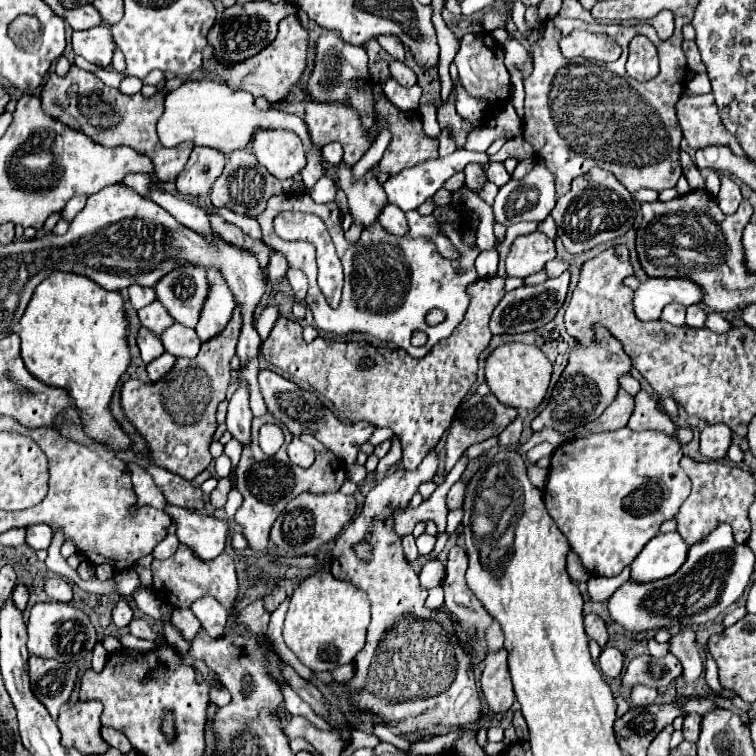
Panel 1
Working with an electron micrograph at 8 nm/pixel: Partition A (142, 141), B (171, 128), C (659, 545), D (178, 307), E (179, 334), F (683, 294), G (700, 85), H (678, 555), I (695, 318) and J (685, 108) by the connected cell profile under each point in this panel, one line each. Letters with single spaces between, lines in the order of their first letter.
A
B
C H
D
E
F
G
I
J

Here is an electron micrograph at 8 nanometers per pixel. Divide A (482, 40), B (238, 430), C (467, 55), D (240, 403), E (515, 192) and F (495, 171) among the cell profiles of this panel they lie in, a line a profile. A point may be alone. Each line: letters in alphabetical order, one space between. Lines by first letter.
A C
B D
E
F

